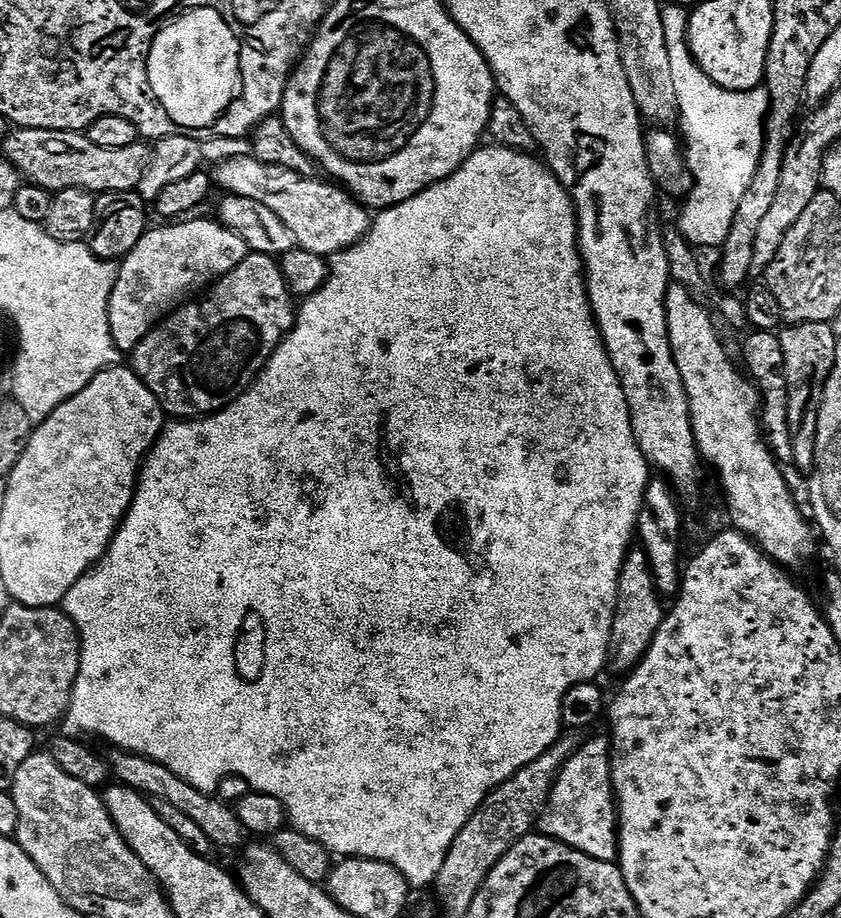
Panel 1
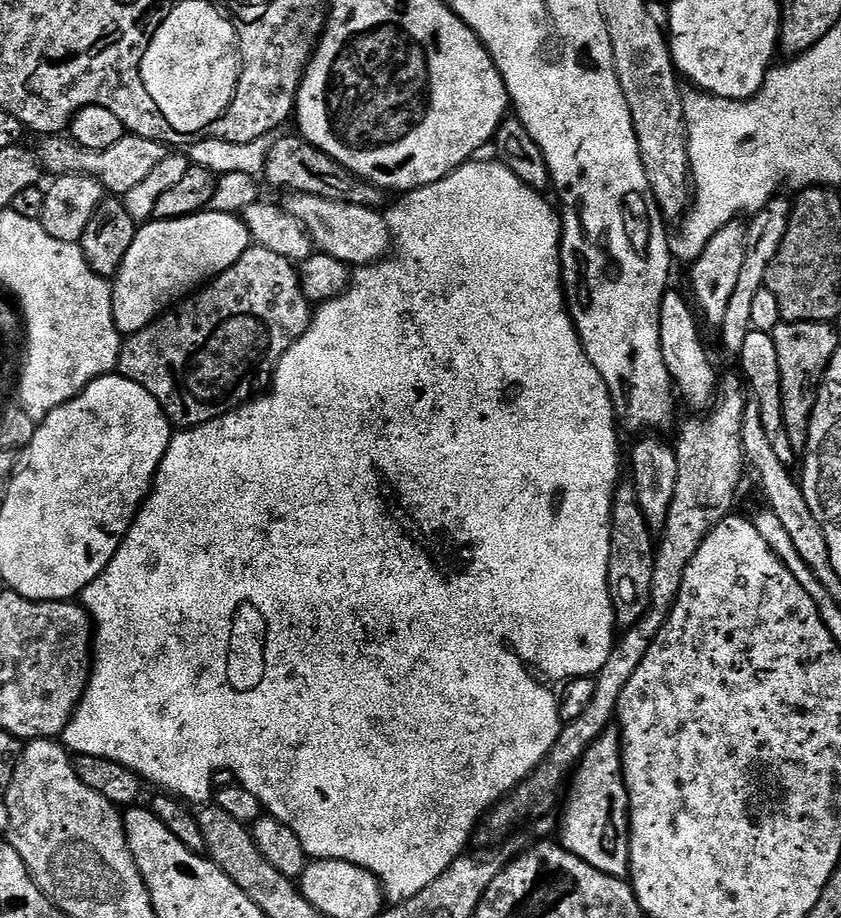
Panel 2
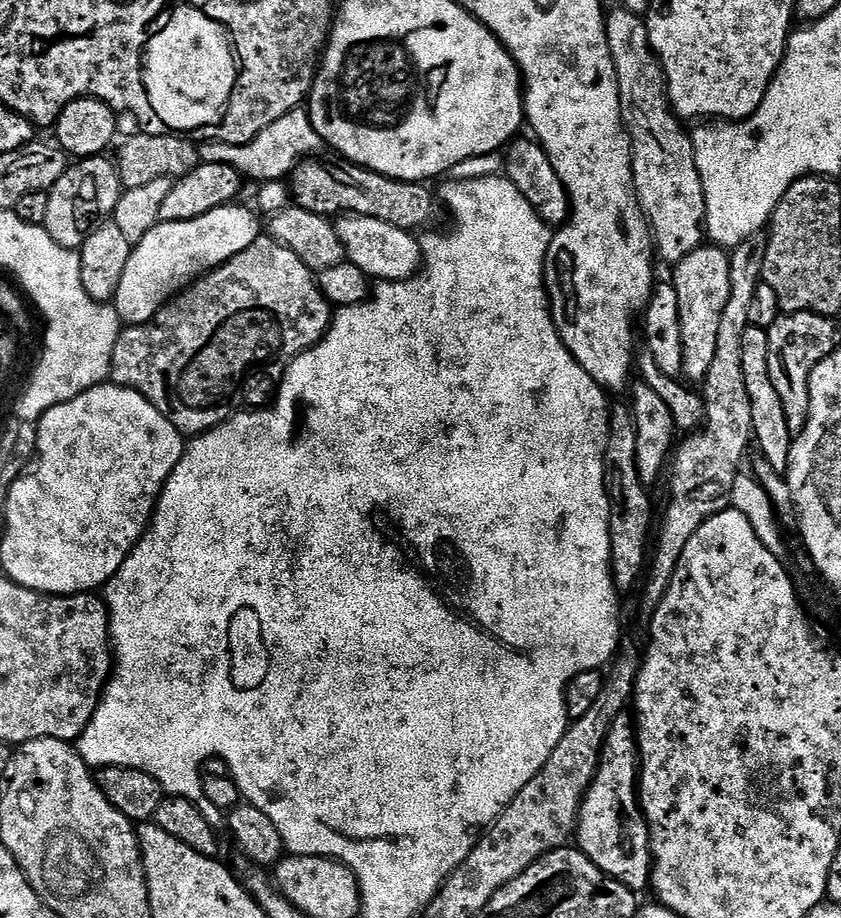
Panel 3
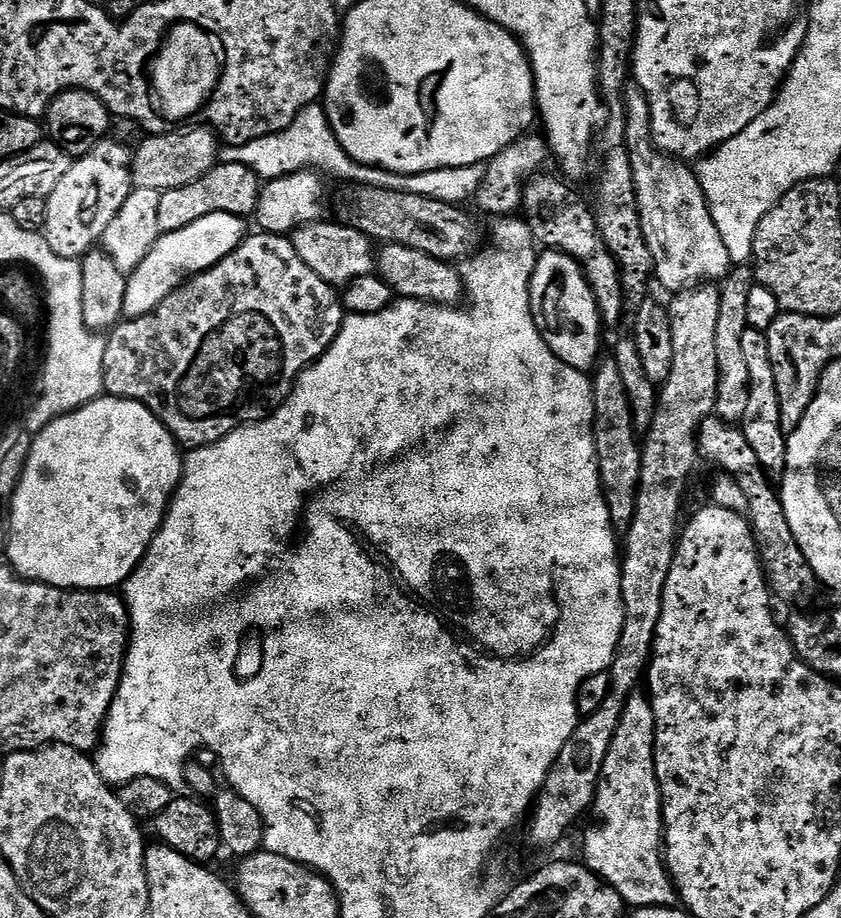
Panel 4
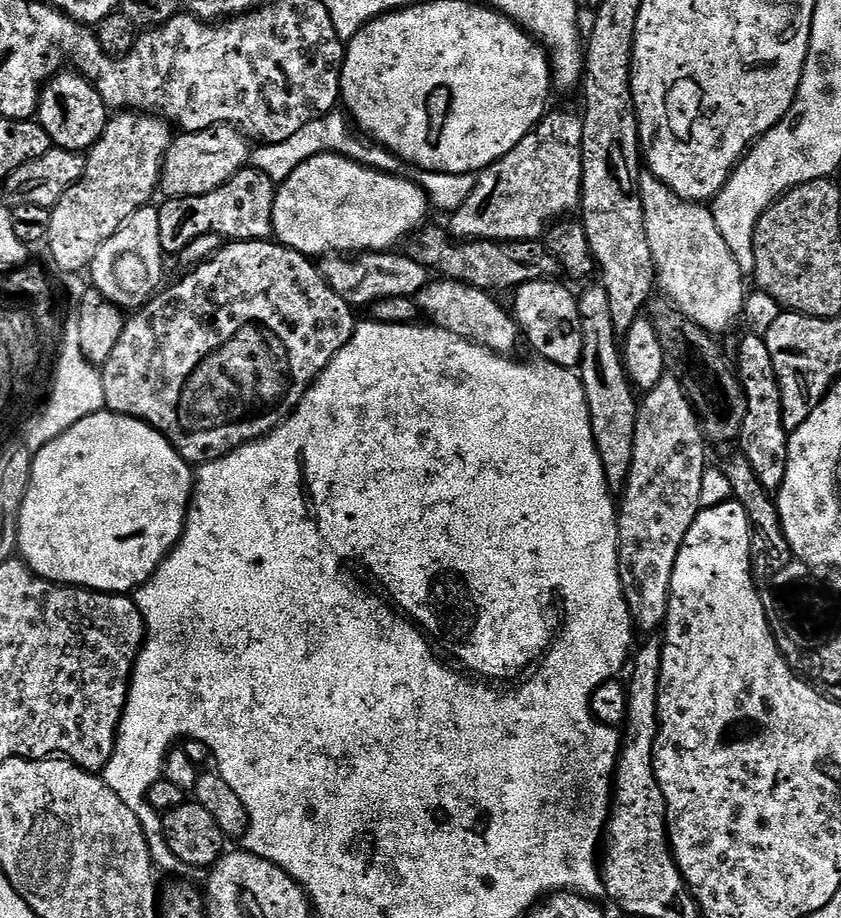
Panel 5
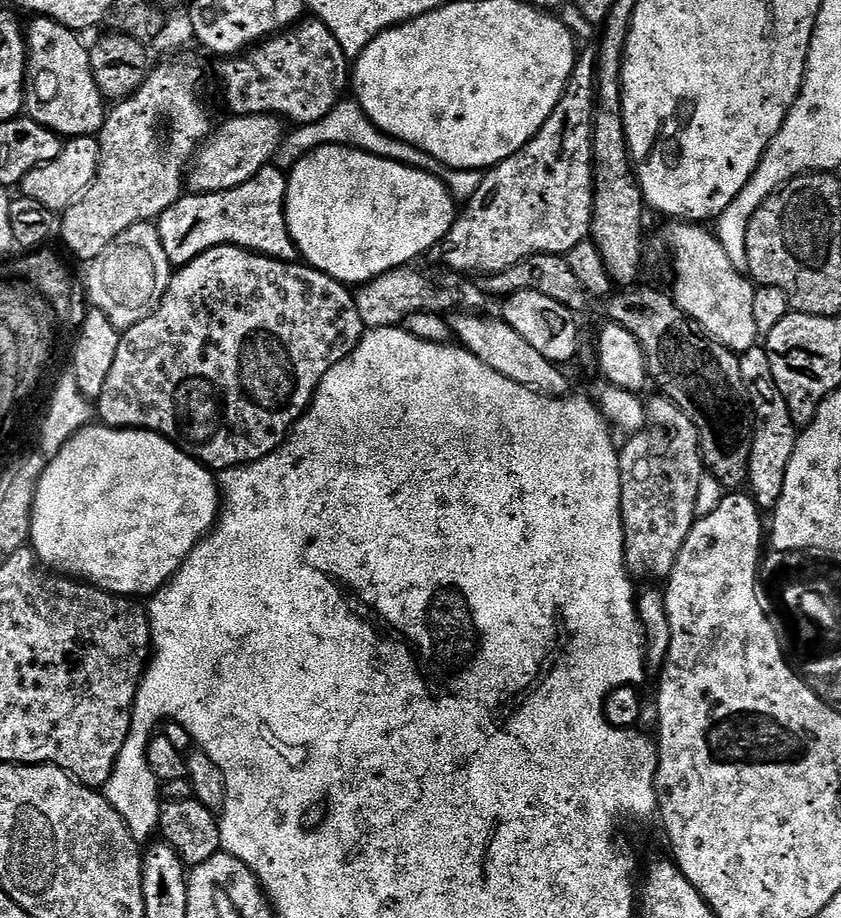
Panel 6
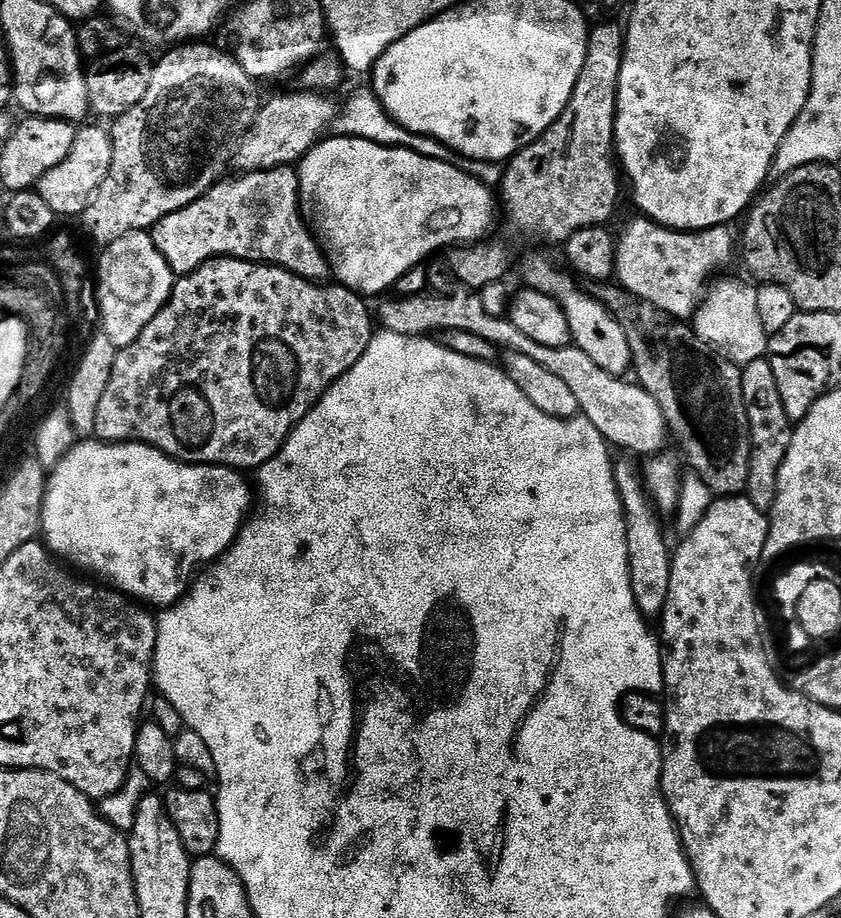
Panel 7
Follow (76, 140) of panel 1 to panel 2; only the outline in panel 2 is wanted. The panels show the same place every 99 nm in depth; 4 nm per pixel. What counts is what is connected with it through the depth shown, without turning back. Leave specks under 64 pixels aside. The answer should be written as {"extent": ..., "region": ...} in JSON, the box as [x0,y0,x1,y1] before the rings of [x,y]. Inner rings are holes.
{"extent":[38,134,166,198],"region":[[[57,134],[43,141],[44,145],[38,148],[41,169],[47,175],[49,172],[49,177],[52,178],[93,176],[104,187],[105,193],[115,194],[120,198],[123,198],[130,190],[134,190],[134,186],[138,186],[138,182],[142,182],[142,178],[148,177],[150,170],[154,170],[154,166],[158,166],[158,162],[162,162],[162,158],[166,154],[165,145],[159,144],[157,140],[131,134],[126,134],[118,142],[114,142],[114,146],[110,146],[110,150],[86,150],[82,146],[78,146],[75,140],[71,138],[63,140],[64,138],[63,135]]]}

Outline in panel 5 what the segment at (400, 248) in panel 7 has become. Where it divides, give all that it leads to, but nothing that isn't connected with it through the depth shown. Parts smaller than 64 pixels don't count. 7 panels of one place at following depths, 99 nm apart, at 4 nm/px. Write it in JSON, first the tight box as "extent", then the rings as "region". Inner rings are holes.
{"extent":[272,153,430,258],"region":[[[322,153],[320,156],[314,156],[308,161],[302,162],[297,168],[285,178],[284,182],[276,189],[276,197],[274,198],[274,206],[272,207],[272,231],[275,239],[281,244],[285,244],[287,248],[293,248],[295,252],[309,258],[323,258],[329,253],[332,254],[359,254],[362,252],[387,252],[397,247],[396,243],[403,241],[412,235],[417,228],[425,223],[424,220],[430,213],[430,205],[427,195],[423,189],[416,184],[412,178],[403,180],[400,176],[394,176],[391,171],[381,171],[375,167],[368,167],[366,164],[360,164],[352,161],[346,156],[336,155],[334,153]]]}

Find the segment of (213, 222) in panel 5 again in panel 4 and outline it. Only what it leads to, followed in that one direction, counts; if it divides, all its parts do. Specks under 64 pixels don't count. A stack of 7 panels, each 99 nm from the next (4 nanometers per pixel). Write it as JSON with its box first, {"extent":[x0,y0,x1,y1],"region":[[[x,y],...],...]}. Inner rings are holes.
{"extent":[158,163,262,233],"region":[[[217,163],[198,182],[190,182],[190,186],[182,186],[178,190],[160,193],[158,202],[158,226],[161,233],[182,230],[182,226],[190,226],[190,222],[198,222],[198,218],[206,218],[206,214],[234,214],[245,218],[251,217],[256,210],[260,197],[262,180],[247,166],[240,164]]]}

